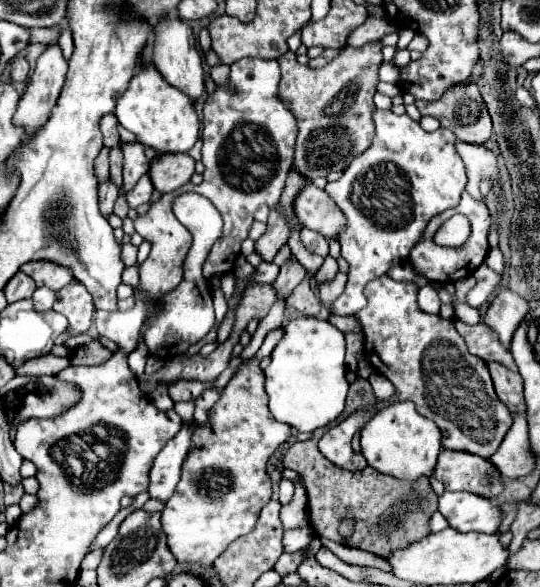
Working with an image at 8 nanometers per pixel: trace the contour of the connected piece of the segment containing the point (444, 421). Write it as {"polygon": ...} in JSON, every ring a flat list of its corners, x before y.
{"polygon":[[389,276,371,280,365,288,365,296,367,306,355,314,365,334,365,358,373,366,373,370,387,376,397,390,391,400,379,402,377,410,387,404,393,404,395,400,411,400,421,416,431,418,441,428,443,448,463,450,481,458,489,458,491,454,495,454,507,430,511,428,513,418,493,390,487,364,481,358,469,354,465,340,455,330,453,322,441,316,423,314,423,310,417,304,417,286,407,282,395,282]]}

